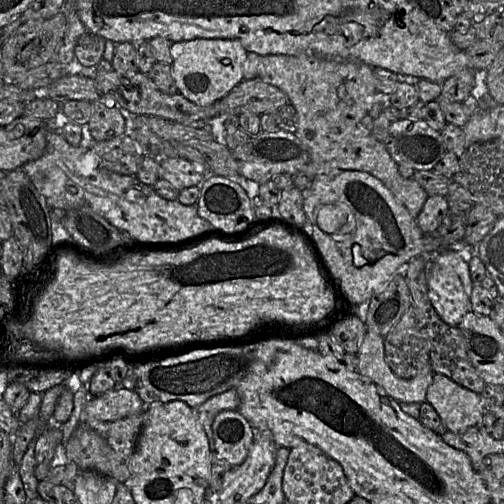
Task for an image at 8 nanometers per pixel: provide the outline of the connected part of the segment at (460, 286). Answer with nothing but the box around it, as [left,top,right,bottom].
[427,250,472,327]

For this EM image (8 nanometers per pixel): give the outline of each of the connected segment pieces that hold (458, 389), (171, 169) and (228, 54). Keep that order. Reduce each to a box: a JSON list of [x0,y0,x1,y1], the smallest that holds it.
[[426,373,485,433],[160,157,205,191],[171,38,247,105]]

